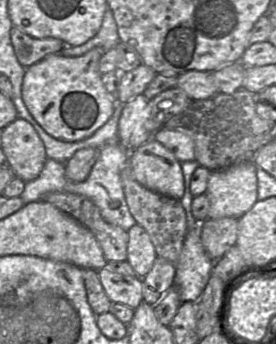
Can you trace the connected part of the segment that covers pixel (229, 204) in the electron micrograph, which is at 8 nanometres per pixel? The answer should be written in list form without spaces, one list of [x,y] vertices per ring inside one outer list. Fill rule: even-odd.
[[[254,161],[211,171],[206,195],[210,202],[208,219],[239,219],[258,201],[257,167]]]

